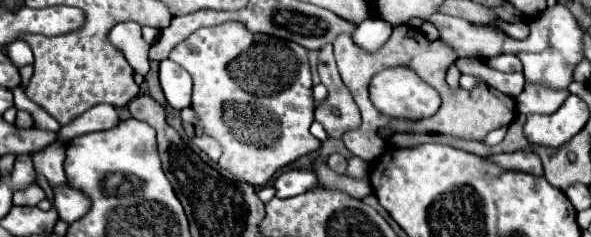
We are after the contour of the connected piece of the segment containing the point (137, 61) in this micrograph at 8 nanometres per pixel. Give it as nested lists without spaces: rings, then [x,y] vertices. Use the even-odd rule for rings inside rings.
[[[126,21],[118,23],[108,31],[108,41],[126,57],[126,61],[132,65],[134,73],[146,75],[148,73],[148,49],[150,45],[144,41],[140,25]]]

